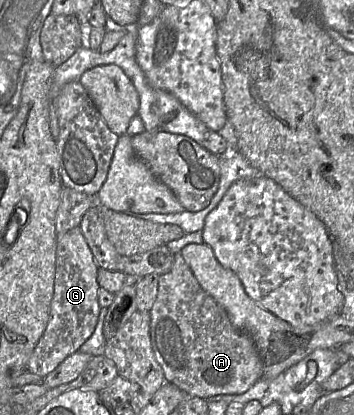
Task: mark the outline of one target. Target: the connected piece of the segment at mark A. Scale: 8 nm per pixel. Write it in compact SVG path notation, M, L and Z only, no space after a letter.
M180 252L175 254L171 270L168 273L159 276L158 296L150 311L150 336L155 357L163 368L166 381L179 387L188 396L199 397L202 399L207 399L216 395L242 394L250 389L262 378L263 374L263 364L251 337L233 327L225 309L202 289Z

